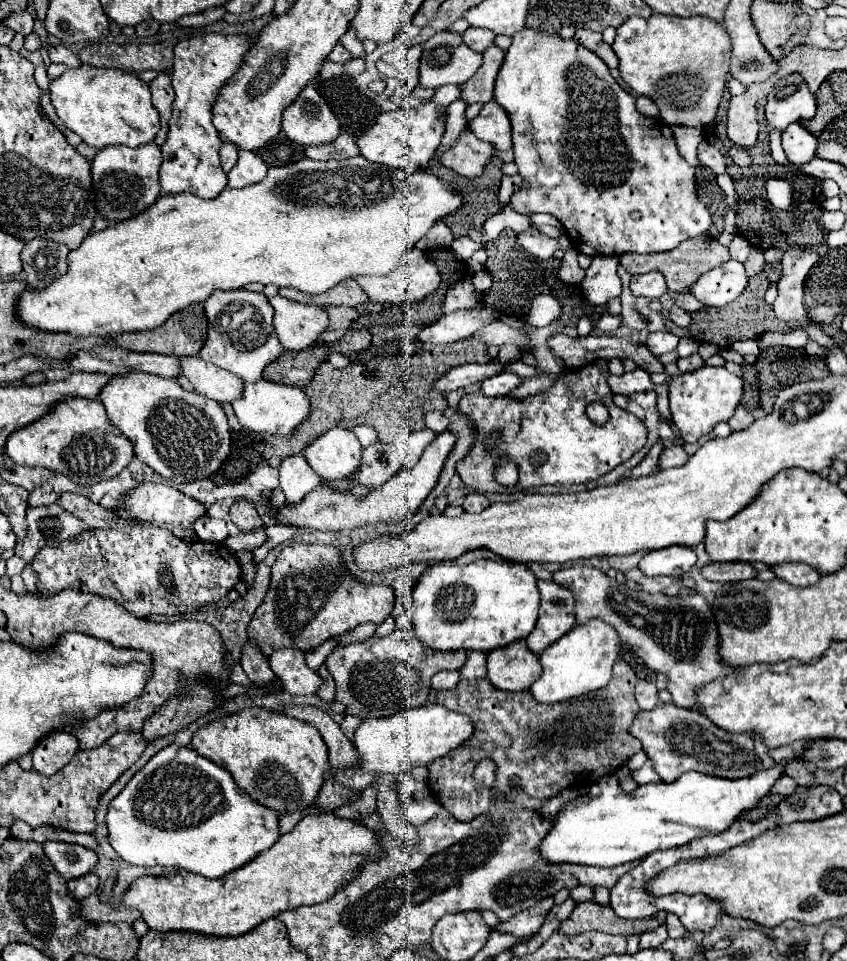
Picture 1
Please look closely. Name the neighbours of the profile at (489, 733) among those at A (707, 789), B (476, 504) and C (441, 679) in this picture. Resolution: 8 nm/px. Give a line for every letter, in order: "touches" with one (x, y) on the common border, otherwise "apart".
A: touches (602, 776)
B: apart
C: touches (452, 688)

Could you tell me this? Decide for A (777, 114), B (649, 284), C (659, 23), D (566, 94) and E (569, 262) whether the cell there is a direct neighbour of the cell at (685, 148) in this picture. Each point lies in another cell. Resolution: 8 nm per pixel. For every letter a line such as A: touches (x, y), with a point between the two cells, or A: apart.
A: apart
B: apart
C: touches (687, 126)
D: touches (679, 151)
E: apart

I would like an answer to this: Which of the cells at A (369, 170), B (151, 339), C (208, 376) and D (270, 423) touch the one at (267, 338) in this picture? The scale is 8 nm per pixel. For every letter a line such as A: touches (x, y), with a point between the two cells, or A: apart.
A: touches (223, 290)
B: touches (207, 328)
C: touches (222, 367)
D: touches (253, 381)

